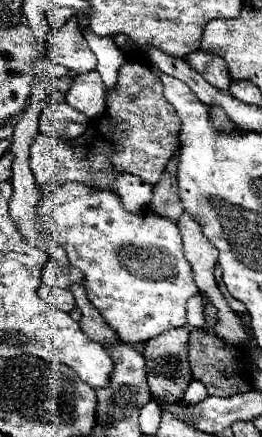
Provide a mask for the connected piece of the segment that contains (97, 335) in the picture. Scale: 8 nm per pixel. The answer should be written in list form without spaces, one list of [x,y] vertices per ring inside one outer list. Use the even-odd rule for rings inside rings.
[[[73,284],[71,286],[71,292],[77,300],[77,308],[83,312],[83,318],[81,318],[81,330],[93,340],[93,342],[99,342],[101,346],[109,346],[113,340],[119,340],[119,336],[105,324],[105,320],[101,320],[97,308],[93,308],[85,296],[85,290],[81,284]]]

